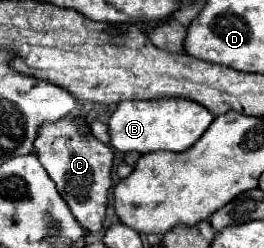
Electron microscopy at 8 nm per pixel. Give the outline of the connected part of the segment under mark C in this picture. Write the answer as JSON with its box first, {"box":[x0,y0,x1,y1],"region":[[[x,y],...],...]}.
{"box":[34,114,114,232],"region":[[[70,114],[58,122],[44,124],[38,132],[34,146],[38,150],[38,160],[42,162],[50,178],[56,182],[56,188],[70,206],[72,214],[84,228],[88,228],[90,232],[98,232],[106,216],[110,192],[114,186],[110,178],[114,154],[106,144],[98,142],[96,138],[84,136],[84,130],[74,126],[72,118],[74,116]]]}

